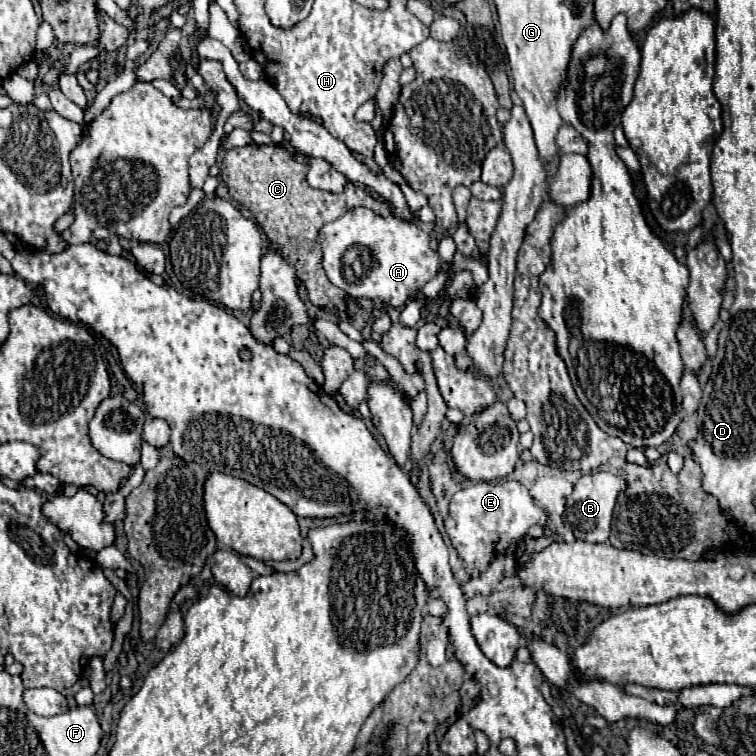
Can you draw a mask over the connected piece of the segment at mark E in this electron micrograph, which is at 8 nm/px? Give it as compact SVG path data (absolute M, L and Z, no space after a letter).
M495 480L495 482L477 482L459 490L449 504L449 516L445 520L445 532L467 562L467 566L479 574L489 568L493 556L505 552L507 546L523 538L523 534L533 524L545 526L547 514L535 506L529 490L517 480Z

